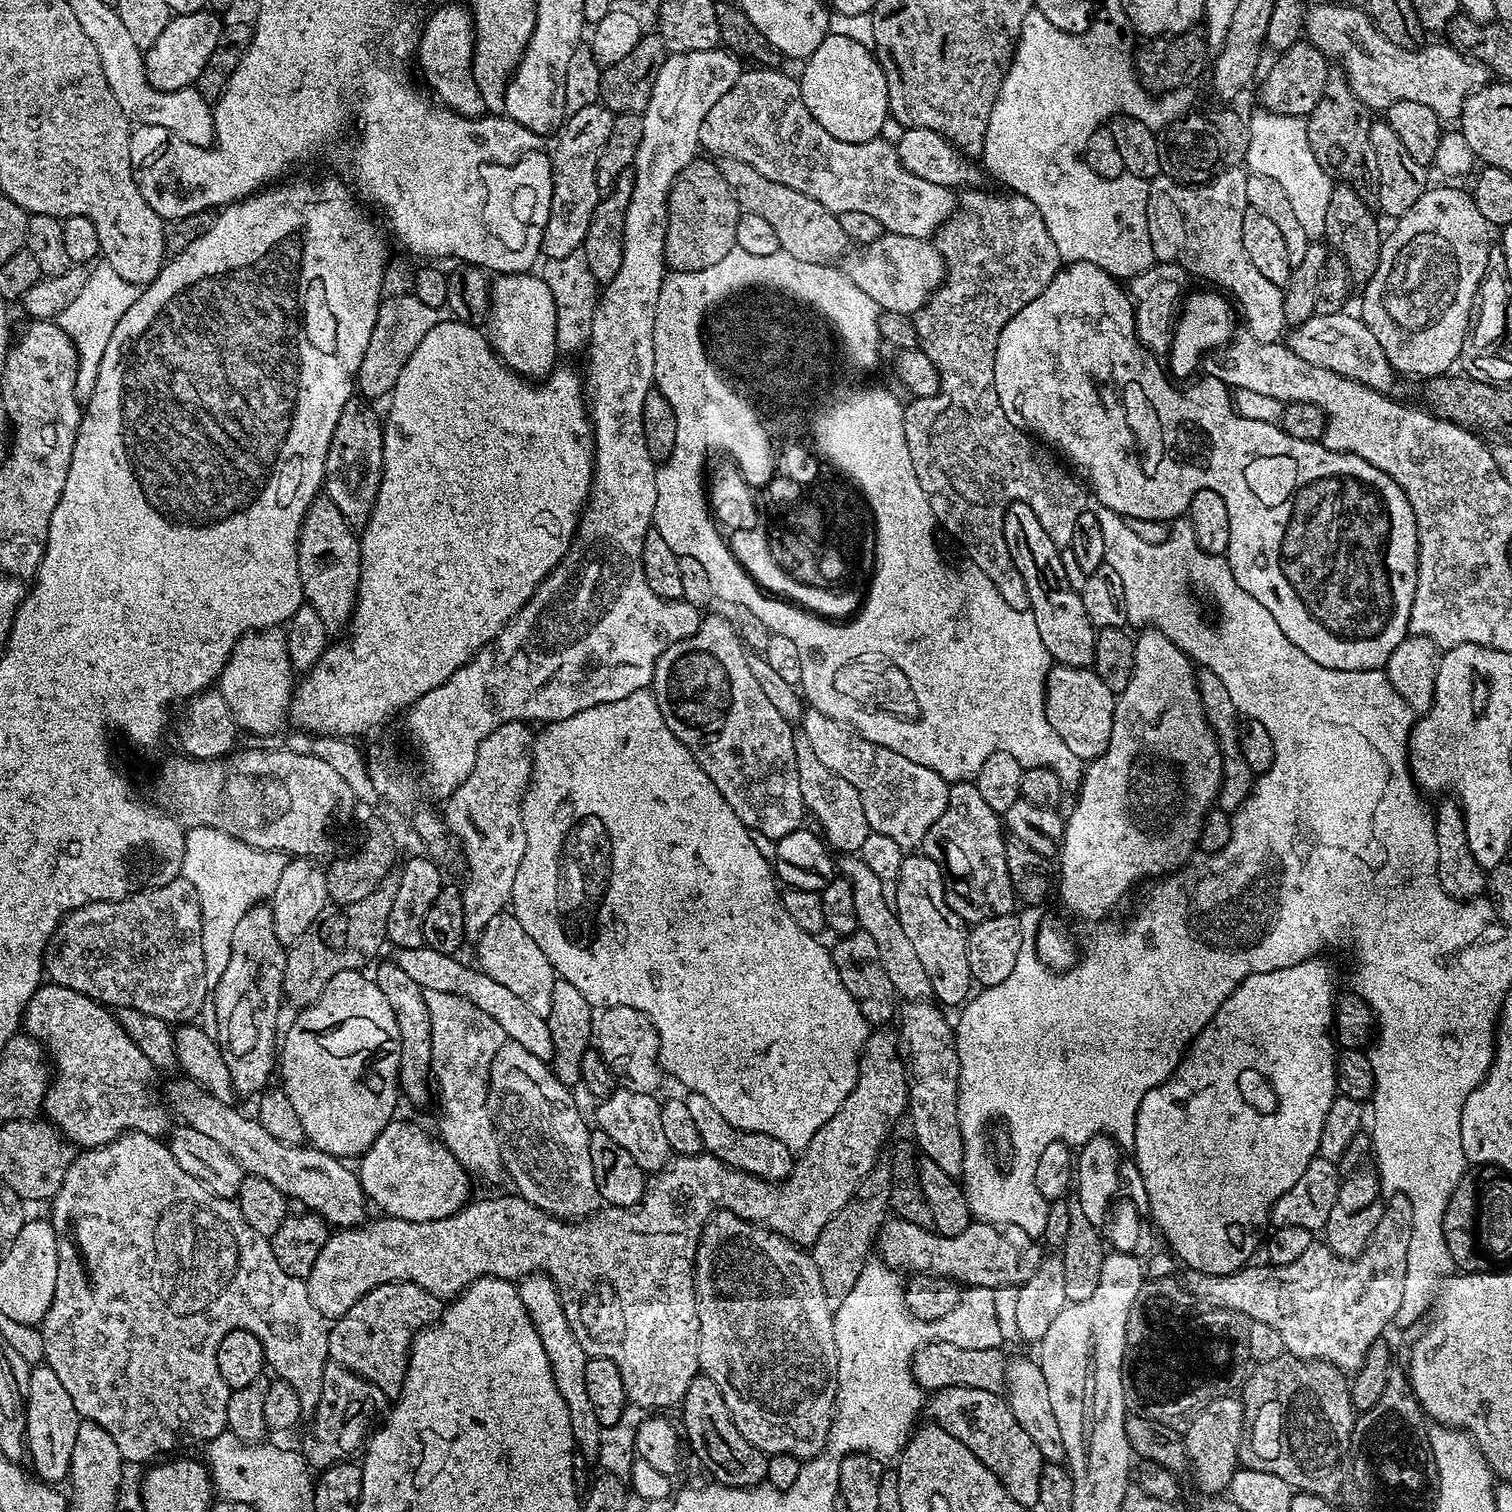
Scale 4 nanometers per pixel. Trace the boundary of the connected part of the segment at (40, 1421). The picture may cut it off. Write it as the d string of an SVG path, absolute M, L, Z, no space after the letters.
M43 1362L37 1363L28 1373L25 1403L25 1434L27 1459L32 1459L31 1471L43 1483L60 1486L69 1479L70 1454L74 1454L74 1442L78 1442L78 1426L82 1417L74 1410L70 1394L58 1382L58 1374Z

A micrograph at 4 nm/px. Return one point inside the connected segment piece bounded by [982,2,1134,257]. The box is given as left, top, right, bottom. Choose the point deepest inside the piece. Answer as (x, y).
(1059, 88)

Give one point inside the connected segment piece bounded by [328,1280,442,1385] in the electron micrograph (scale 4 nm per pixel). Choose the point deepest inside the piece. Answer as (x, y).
(389, 1313)

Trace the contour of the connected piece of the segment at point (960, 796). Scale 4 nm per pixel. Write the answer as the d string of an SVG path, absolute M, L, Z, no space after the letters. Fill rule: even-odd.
M957 780L948 790L948 809L926 830L923 855L940 868L946 902L969 925L1007 916L1017 907L1012 875L1006 862L1006 832L1001 817L978 794L971 780Z

